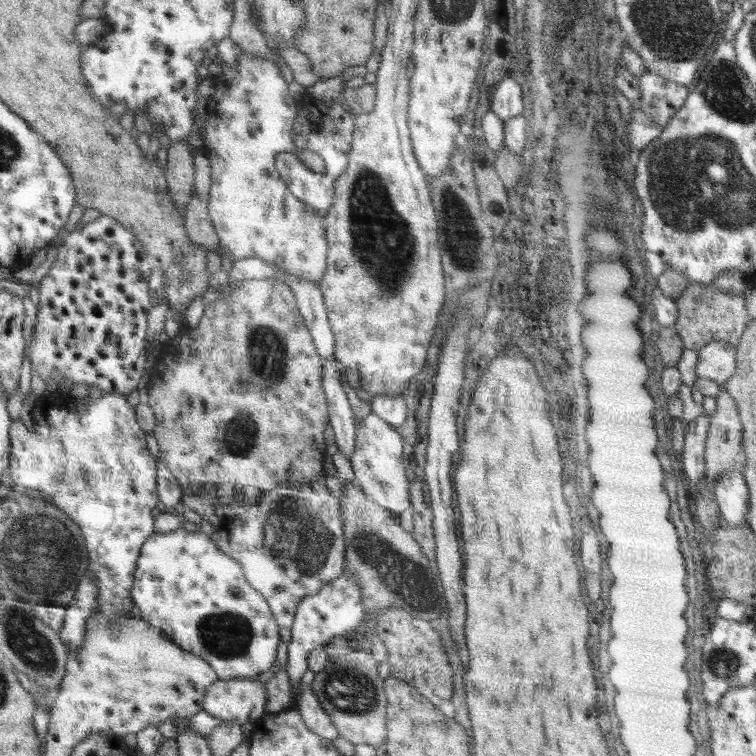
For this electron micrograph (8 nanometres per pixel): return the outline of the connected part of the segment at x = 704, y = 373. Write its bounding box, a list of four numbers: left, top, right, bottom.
[695,340,737,386]

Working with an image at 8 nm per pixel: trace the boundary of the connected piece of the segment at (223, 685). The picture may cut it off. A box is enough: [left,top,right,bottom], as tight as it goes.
[203,678,268,726]

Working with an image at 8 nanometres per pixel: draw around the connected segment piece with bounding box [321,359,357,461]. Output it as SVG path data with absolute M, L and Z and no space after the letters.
M334 359L328 360L324 362L321 383L338 450L350 461L356 450L357 424L346 392L340 385L341 373L340 365Z

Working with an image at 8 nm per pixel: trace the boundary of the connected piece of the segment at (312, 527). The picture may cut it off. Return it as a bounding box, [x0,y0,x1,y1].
[181,473,345,644]

